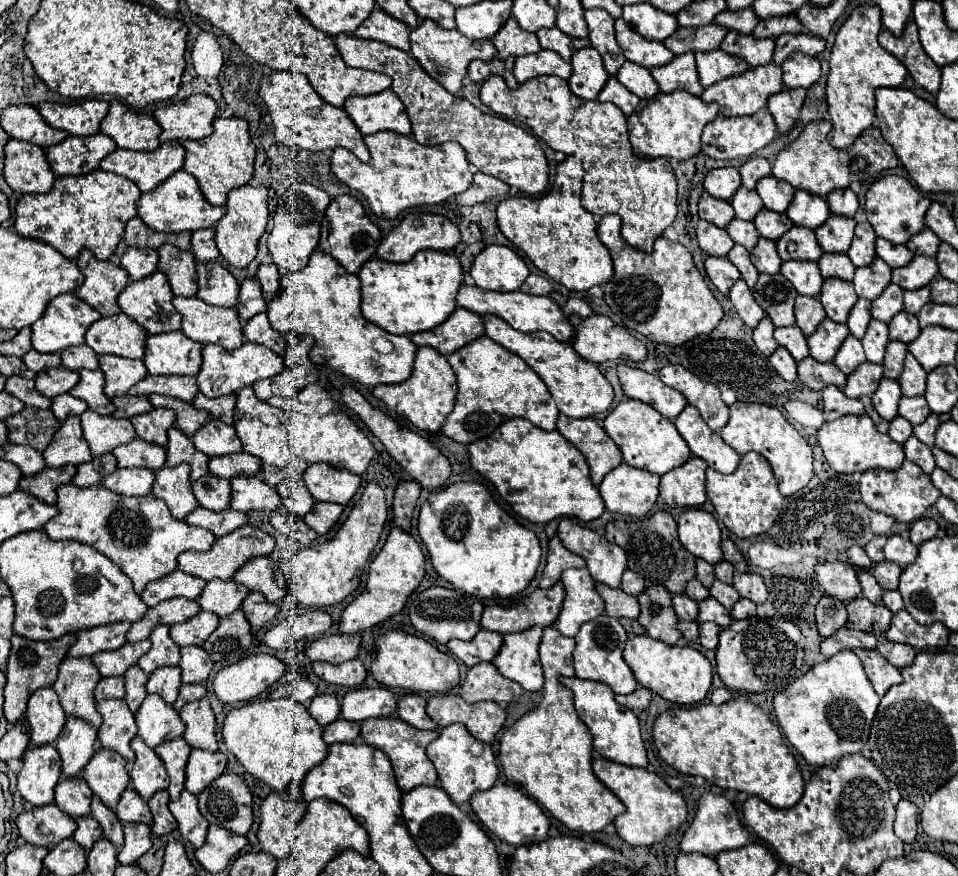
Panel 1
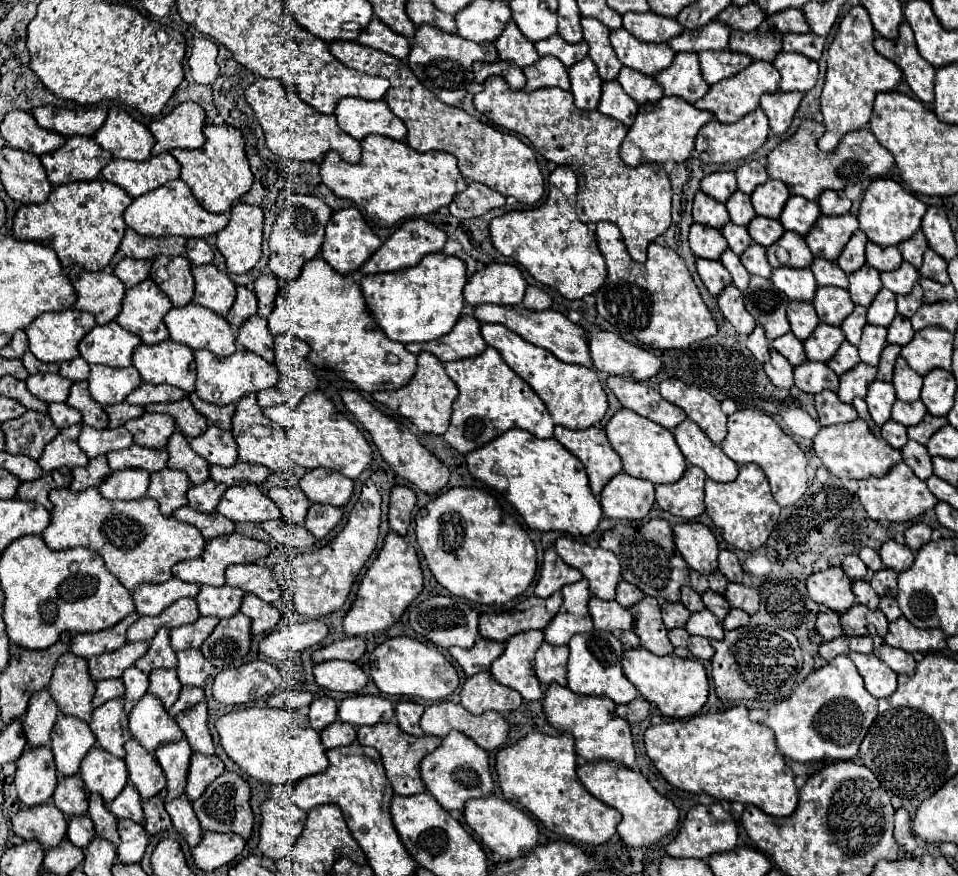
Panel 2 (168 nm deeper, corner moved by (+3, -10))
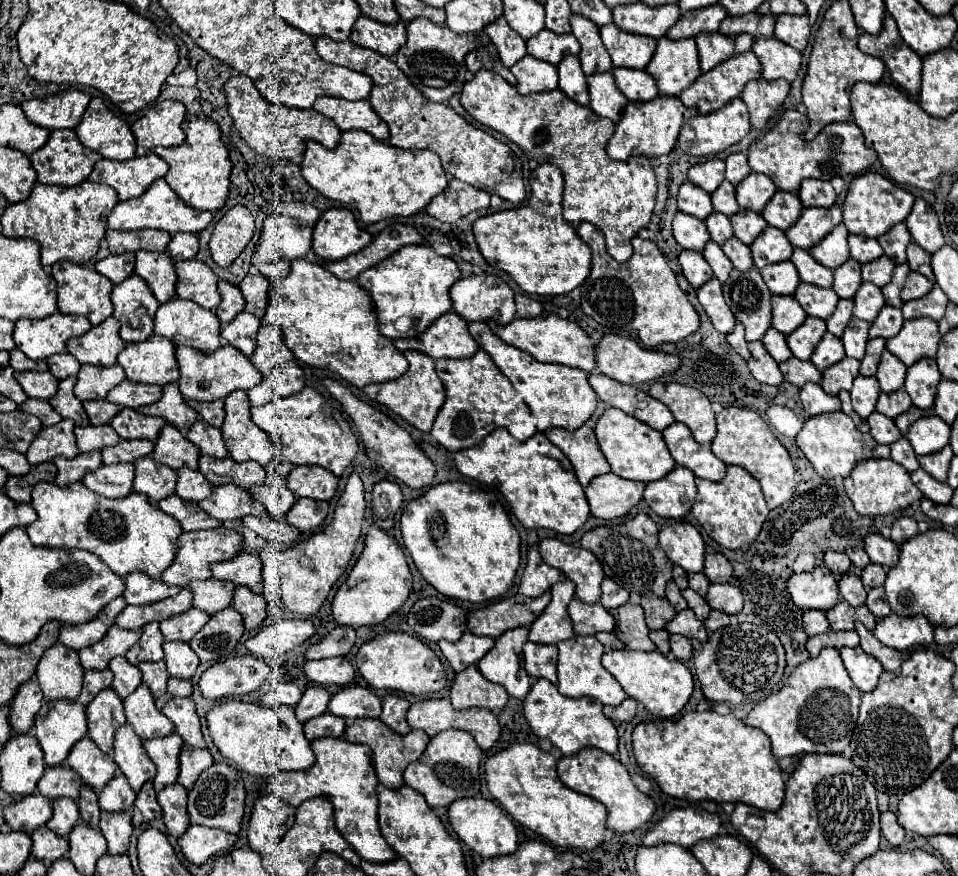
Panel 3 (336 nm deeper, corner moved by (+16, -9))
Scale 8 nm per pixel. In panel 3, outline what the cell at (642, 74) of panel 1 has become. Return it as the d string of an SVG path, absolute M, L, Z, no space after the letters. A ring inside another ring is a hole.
M616 67L612 69L614 73L614 81L616 87L622 91L622 95L628 101L650 101L658 95L656 83L652 81L652 77L648 77L648 73L642 69L624 69L624 67Z

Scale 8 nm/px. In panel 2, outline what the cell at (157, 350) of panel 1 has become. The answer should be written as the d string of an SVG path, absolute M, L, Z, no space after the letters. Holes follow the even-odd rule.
M173 340L161 344L141 344L133 354L133 366L143 382L171 384L185 392L195 390L195 360L193 350Z

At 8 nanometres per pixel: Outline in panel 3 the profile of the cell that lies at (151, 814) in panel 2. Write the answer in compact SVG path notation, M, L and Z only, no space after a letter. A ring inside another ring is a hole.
M152 781L144 783L144 787L140 789L136 801L134 801L134 815L132 815L132 821L134 825L142 825L142 823L148 823L152 819L158 819L162 815L162 809L156 801L156 791L152 789Z

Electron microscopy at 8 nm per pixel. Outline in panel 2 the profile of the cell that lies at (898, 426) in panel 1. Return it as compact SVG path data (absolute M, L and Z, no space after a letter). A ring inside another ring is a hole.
M889 420L889 422L885 422L883 426L881 426L881 434L883 434L883 438L893 446L893 448L903 448L905 444L907 444L907 428L905 426L901 426L901 424L897 424L895 420Z

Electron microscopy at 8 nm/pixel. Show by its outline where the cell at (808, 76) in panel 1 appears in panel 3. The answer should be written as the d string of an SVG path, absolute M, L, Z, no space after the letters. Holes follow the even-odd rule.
M758 37L752 51L762 63L762 77L766 81L786 79L788 83L792 83L796 79L802 59L796 49L782 45L782 41L778 41L776 37Z

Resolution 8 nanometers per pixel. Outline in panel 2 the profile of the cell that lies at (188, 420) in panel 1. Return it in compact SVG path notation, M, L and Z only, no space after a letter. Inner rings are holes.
M183 398L179 402L167 402L167 404L149 404L145 406L147 412L165 412L175 418L179 430L187 438L195 438L203 434L203 416L193 408L189 398Z

